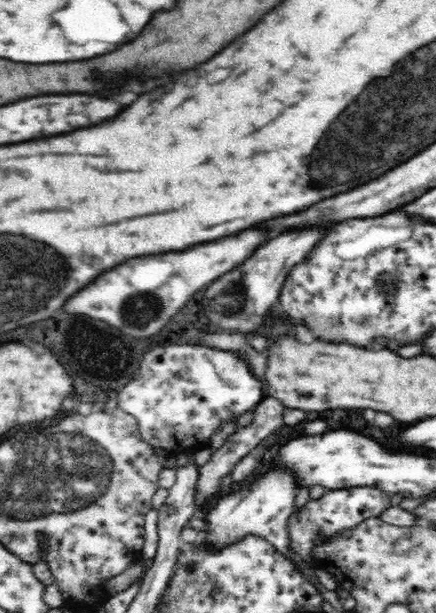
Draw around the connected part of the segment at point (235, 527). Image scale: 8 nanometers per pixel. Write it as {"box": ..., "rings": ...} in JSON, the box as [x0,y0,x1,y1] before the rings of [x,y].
{"box":[199,471,304,567],"rings":[[[268,471],[266,475],[258,477],[256,481],[248,482],[250,485],[244,487],[240,493],[234,493],[226,499],[222,499],[208,516],[204,519],[206,526],[204,533],[199,538],[212,542],[214,545],[226,545],[234,542],[235,538],[242,538],[246,534],[256,534],[273,542],[274,547],[304,567],[304,558],[298,556],[297,550],[290,545],[288,521],[295,511],[294,500],[298,492],[295,477],[291,471]]]}

